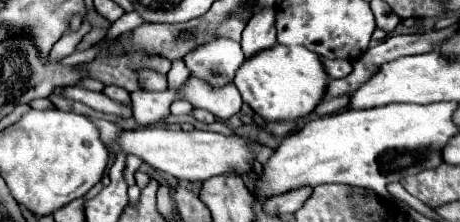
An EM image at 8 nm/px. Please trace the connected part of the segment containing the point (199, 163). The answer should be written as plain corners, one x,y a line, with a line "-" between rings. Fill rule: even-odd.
143,127
137,131
121,131
113,145
109,145
111,153
137,155
149,167
169,173
175,179
185,181
207,181
209,177
223,175
227,171
237,171
239,175
251,169
253,155
247,147
245,137
227,137
213,131
173,131
165,127

